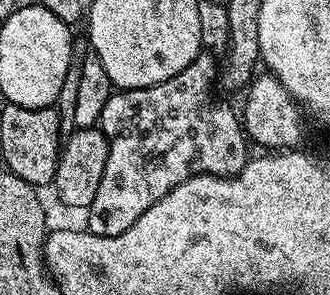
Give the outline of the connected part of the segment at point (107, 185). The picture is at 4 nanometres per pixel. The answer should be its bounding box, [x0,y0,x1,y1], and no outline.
[86,51,270,239]

